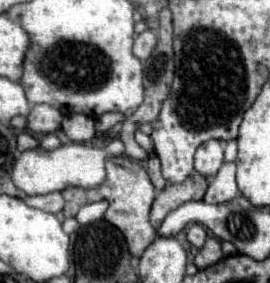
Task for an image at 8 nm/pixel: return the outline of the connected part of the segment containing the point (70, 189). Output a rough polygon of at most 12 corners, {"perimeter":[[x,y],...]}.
{"perimeter":[[105,162],[99,188],[67,186],[65,218],[83,204],[109,200],[105,220],[141,258],[157,238],[149,222],[155,198],[143,164]]}

